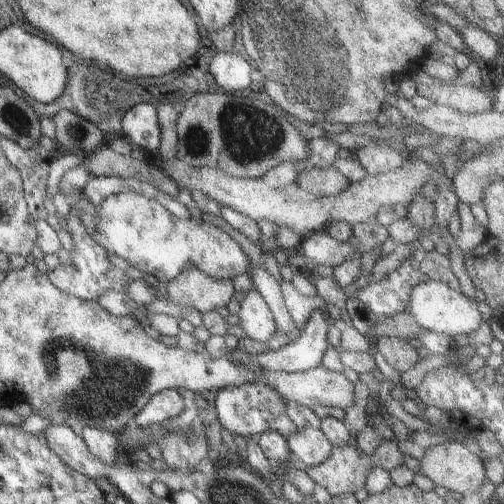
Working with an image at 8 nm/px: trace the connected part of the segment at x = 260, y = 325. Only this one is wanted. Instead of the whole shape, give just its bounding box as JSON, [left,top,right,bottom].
[236,289,276,343]

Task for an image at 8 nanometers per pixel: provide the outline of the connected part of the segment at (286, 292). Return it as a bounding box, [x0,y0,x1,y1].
[279,280,323,331]

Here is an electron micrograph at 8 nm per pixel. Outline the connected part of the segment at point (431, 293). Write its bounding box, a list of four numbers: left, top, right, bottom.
[403,281,483,338]

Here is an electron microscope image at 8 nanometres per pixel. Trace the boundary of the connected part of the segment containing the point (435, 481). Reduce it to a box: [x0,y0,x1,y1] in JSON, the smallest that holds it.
[415,441,486,495]

